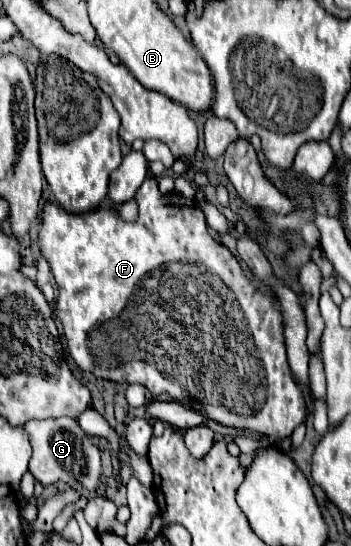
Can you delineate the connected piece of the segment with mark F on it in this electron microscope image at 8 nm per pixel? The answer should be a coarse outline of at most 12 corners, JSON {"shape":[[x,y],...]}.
{"shape":[[153,176],[43,206],[81,370],[277,442],[279,300]]}

